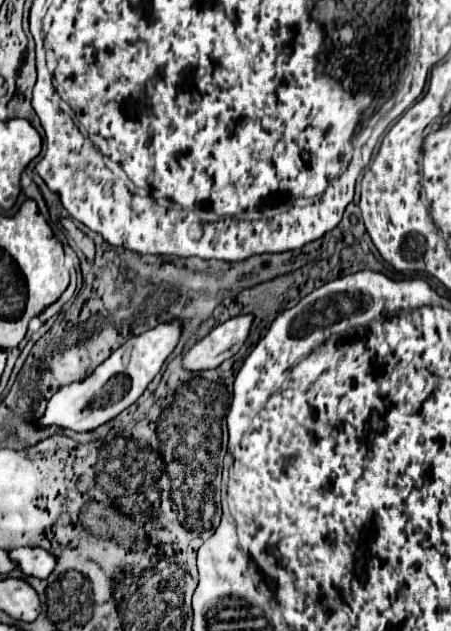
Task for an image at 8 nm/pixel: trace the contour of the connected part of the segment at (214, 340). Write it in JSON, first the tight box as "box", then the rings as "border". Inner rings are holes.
{"box":[184,315,254,371],"border":[[[238,315],[218,325],[210,335],[184,353],[184,367],[190,371],[216,369],[226,359],[234,357],[246,343],[252,321],[254,315]]]}

